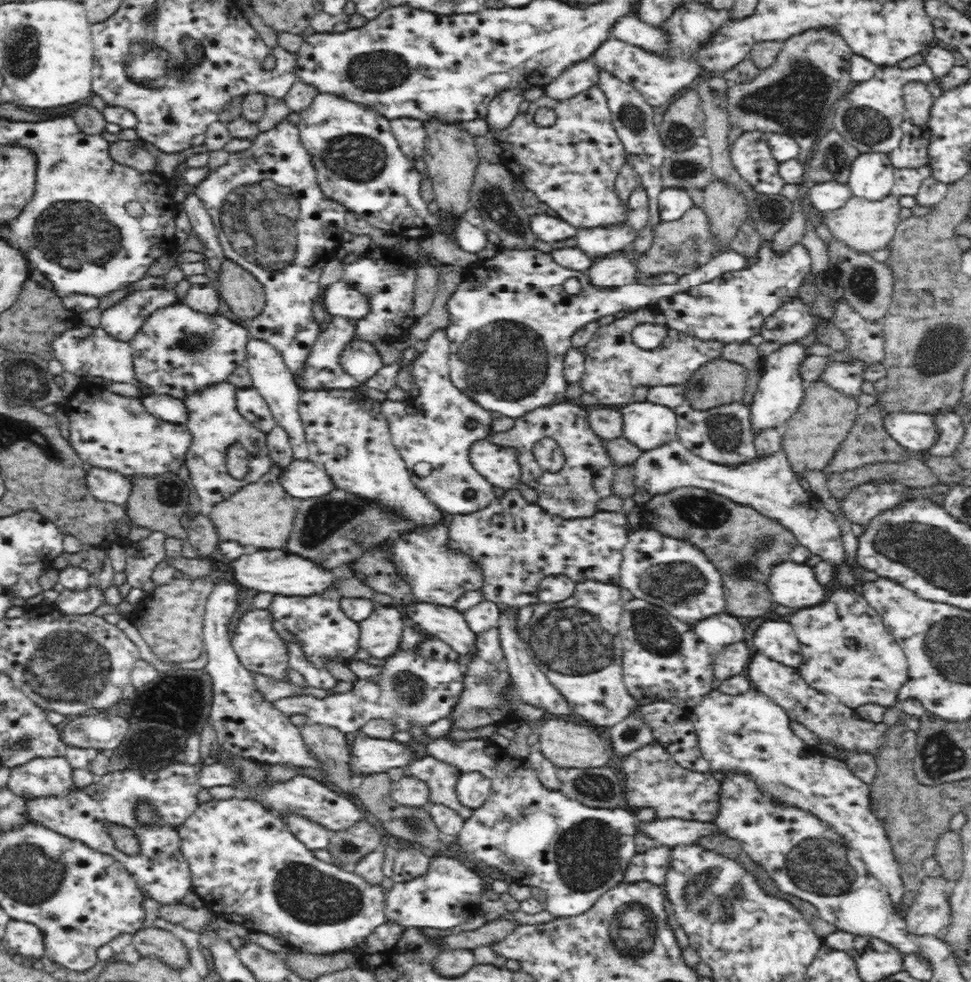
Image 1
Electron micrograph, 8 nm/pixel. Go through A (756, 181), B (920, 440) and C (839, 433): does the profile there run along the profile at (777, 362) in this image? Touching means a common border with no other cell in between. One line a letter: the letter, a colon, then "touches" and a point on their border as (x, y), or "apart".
A: apart
B: apart
C: touches (797, 407)

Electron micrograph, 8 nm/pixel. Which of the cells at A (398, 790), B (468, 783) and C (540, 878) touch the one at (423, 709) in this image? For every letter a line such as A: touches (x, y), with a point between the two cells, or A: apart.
A: apart
B: apart
C: touches (416, 722)

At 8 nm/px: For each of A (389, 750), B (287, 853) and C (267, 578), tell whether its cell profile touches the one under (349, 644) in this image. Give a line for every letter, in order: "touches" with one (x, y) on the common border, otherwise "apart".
A: apart
B: apart
C: touches (303, 595)

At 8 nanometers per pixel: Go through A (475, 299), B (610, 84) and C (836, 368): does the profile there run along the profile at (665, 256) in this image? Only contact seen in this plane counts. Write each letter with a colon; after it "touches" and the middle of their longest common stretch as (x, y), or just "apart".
A: touches (701, 265)
B: touches (655, 229)
C: apart

